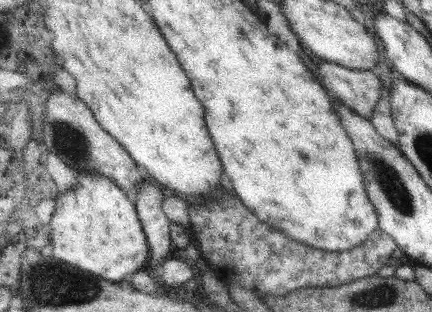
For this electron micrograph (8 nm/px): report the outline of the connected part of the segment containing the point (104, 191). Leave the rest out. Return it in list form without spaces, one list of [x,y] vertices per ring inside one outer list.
[[[77,172],[78,185],[58,196],[58,210],[51,219],[52,255],[71,266],[105,279],[121,283],[138,270],[145,269],[149,260],[149,246],[136,204],[112,180],[98,172]]]

